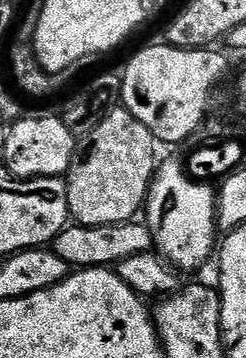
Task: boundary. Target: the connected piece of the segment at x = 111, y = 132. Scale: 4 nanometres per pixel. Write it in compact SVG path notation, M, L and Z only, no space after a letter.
M119 105L91 135L90 148L75 158L66 179L71 220L79 227L107 227L131 222L143 210L154 181L156 140L143 123Z

